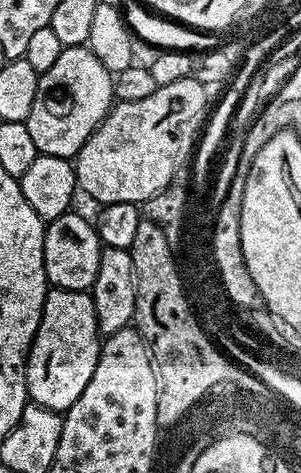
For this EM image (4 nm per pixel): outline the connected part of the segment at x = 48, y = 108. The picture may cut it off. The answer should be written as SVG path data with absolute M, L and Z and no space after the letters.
M64 48L61 58L40 75L37 98L33 98L33 110L29 110L25 123L39 153L73 158L115 103L113 74L101 66L91 49Z

